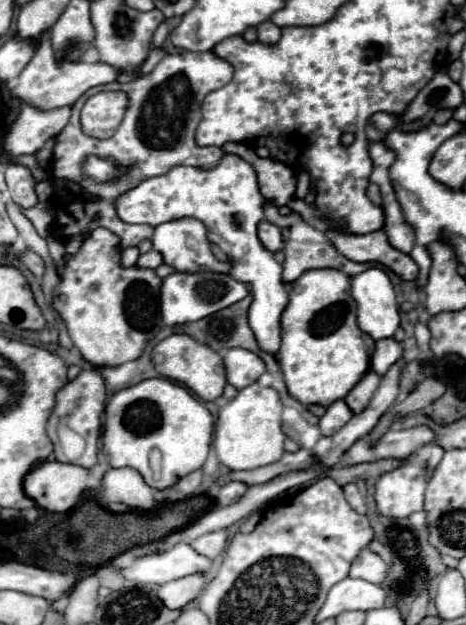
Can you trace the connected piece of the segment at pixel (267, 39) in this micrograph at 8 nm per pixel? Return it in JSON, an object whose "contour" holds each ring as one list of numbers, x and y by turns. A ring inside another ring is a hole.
{"contour":[[264,21,256,27,258,31,258,41,260,43,268,43,268,45,276,45,280,39,280,29,272,23,272,21]]}

